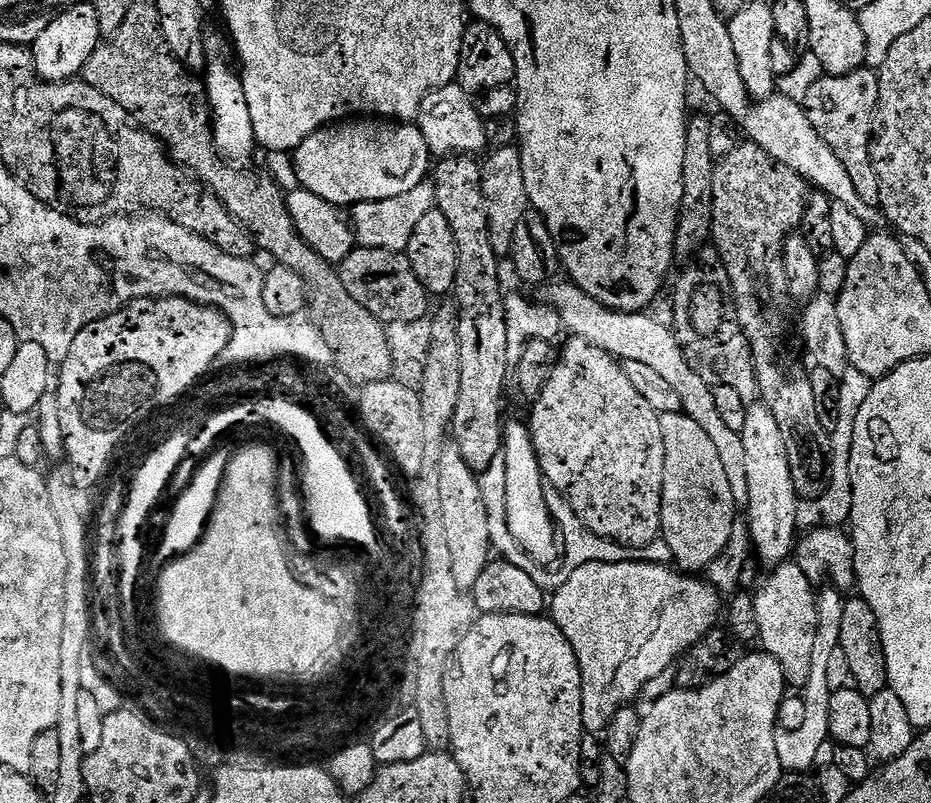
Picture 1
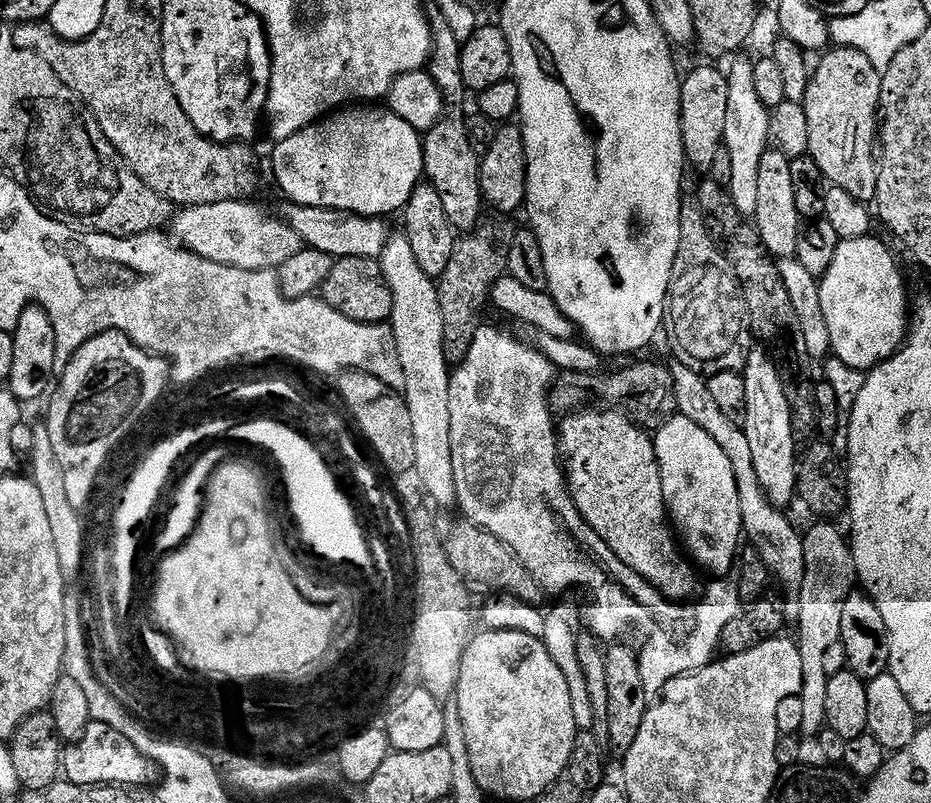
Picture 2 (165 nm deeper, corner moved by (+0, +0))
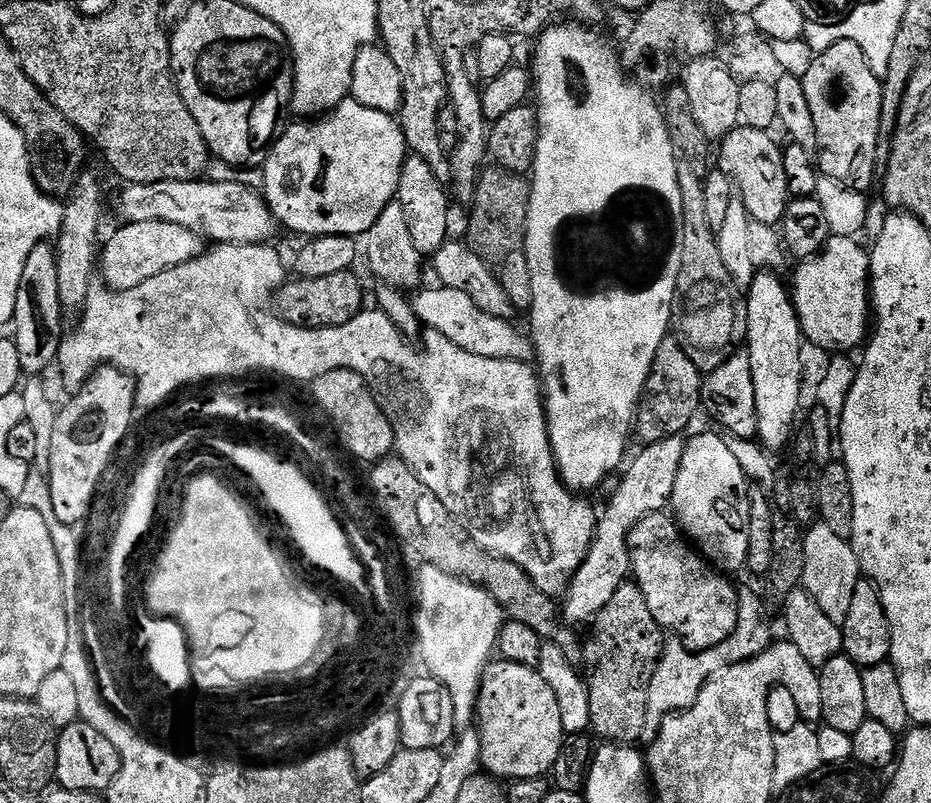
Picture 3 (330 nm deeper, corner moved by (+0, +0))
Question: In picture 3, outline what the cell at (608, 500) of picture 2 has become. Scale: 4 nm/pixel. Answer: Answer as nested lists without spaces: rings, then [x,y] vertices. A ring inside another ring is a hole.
[[[656,512],[632,527],[628,535],[628,549],[632,551],[632,570],[634,583],[642,590],[646,598],[646,606],[650,606],[650,614],[654,614],[654,622],[681,640],[685,648],[694,652],[705,652],[726,642],[734,634],[738,626],[738,602],[740,593],[737,585],[732,585],[725,573],[715,569],[703,555],[686,539],[679,523],[671,515]]]

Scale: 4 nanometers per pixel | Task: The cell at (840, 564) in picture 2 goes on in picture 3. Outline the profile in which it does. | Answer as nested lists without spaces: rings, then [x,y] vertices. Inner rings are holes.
[[[823,522],[813,523],[805,531],[804,549],[806,550],[806,570],[802,581],[804,590],[818,602],[818,606],[825,612],[826,618],[830,618],[830,622],[843,626],[846,617],[850,615],[854,590],[863,575],[858,556],[849,541],[838,537],[838,534]]]

